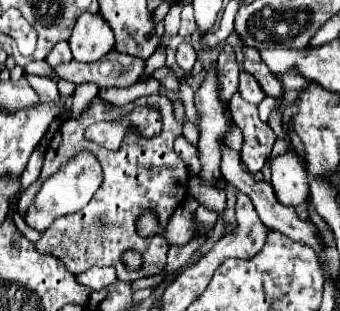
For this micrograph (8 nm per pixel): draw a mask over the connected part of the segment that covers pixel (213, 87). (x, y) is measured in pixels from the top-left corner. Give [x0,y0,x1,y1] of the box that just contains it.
[195,72,229,184]

